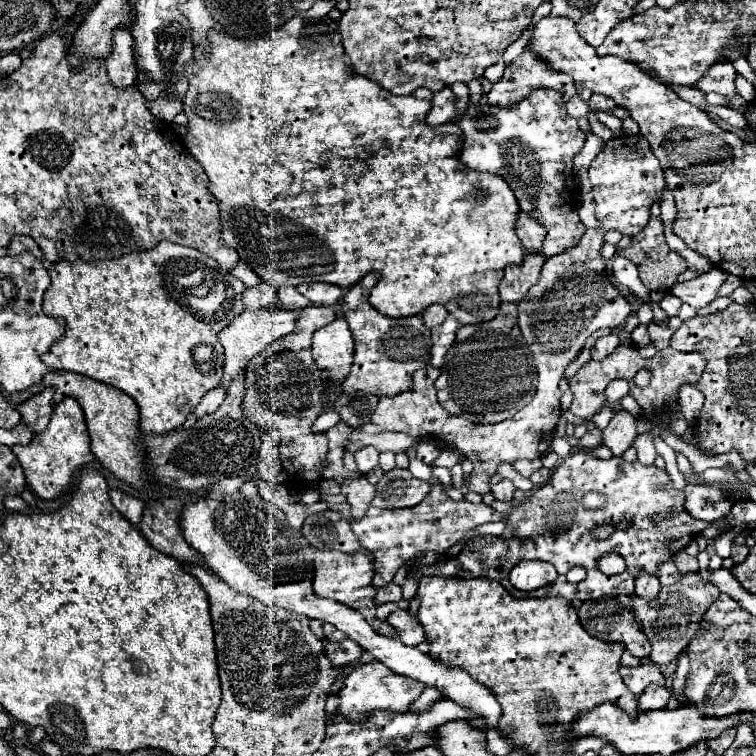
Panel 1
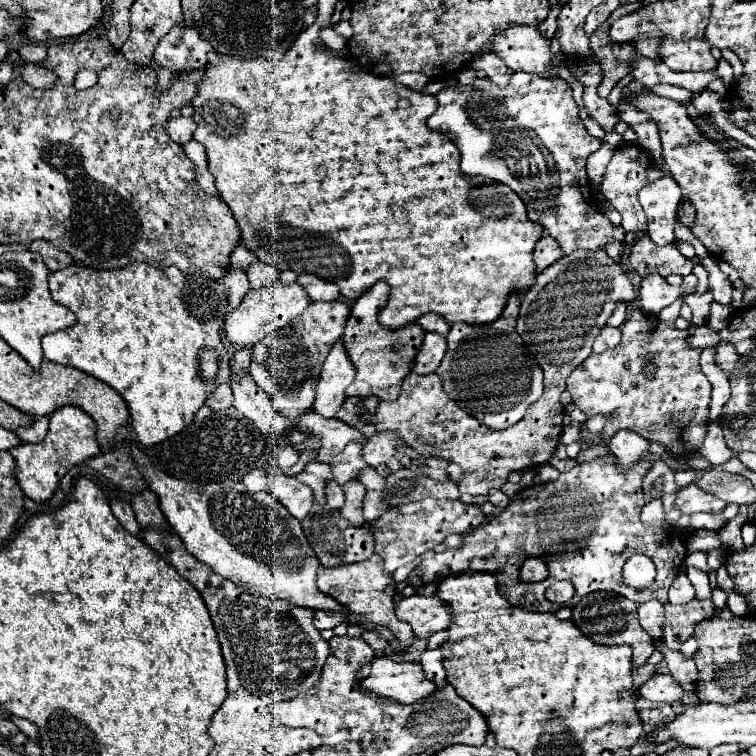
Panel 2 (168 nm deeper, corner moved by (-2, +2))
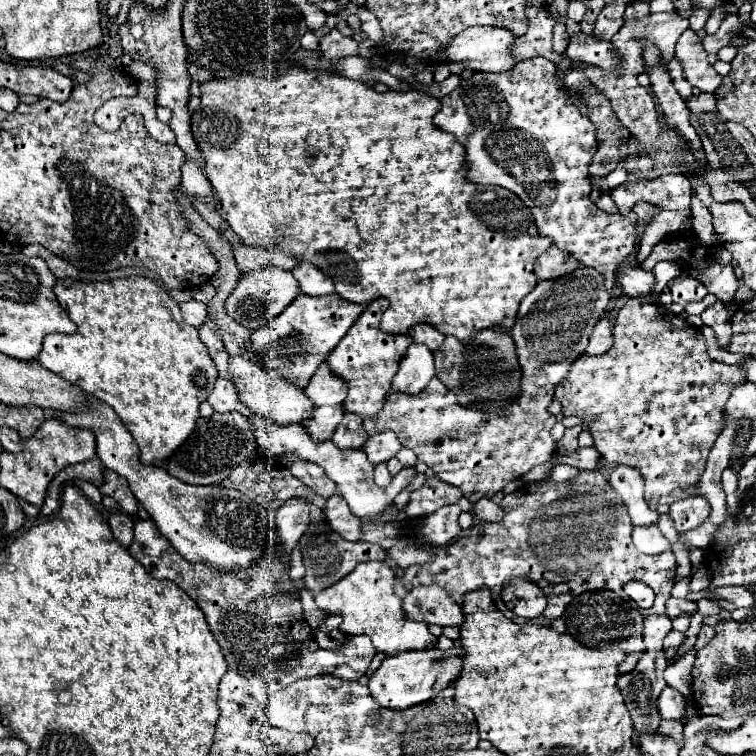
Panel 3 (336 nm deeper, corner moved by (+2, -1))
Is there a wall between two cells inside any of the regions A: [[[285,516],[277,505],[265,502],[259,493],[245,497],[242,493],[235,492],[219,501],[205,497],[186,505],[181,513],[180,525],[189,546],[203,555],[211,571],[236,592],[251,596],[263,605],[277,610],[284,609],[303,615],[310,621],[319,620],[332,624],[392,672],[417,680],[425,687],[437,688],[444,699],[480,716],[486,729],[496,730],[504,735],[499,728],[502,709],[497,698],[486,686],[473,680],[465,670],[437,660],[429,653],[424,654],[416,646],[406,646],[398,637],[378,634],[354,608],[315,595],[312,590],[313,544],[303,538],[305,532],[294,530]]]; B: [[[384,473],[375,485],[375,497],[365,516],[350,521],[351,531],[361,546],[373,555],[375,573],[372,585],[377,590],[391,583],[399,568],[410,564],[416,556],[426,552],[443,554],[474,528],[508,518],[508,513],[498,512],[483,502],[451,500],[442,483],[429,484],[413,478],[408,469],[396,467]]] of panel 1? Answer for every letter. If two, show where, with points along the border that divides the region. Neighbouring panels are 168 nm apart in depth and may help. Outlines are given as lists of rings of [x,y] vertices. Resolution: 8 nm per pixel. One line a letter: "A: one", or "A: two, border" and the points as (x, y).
A: one
B: two, border (430, 484), (430, 489), (425, 497), (419, 503), (412, 506), (381, 508), (371, 505)

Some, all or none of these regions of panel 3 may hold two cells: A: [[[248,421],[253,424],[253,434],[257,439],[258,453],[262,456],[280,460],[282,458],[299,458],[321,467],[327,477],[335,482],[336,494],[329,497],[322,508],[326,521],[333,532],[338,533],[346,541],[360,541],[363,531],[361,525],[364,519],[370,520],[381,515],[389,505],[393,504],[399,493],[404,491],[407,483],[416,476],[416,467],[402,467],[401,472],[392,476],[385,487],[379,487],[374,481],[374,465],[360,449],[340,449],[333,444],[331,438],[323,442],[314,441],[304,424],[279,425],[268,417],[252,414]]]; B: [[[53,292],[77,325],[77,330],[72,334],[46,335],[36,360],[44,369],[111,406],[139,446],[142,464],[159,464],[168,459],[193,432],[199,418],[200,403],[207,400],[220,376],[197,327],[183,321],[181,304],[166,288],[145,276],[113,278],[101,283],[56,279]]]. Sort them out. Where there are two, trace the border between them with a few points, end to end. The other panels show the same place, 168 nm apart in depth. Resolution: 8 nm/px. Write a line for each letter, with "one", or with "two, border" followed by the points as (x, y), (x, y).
A: two, border (336, 494), (340, 494), (343, 497), (348, 509), (354, 515), (363, 519)
B: one

